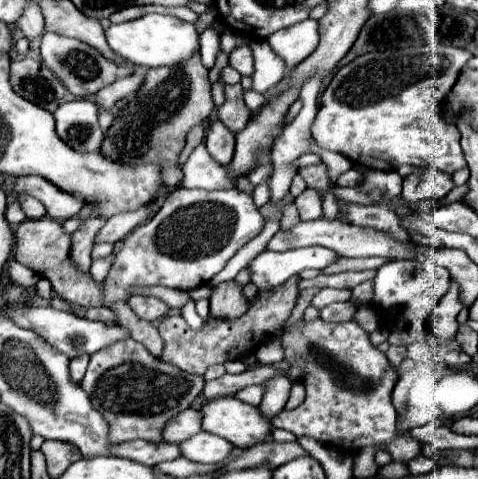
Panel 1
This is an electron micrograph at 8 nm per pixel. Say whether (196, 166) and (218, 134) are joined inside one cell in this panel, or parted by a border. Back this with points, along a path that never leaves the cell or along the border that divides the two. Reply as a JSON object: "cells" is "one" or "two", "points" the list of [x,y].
{"cells":"two","points":[[205,143],[206,148],[210,153],[210,156],[212,156],[212,158],[216,160],[218,164],[227,167]]}

